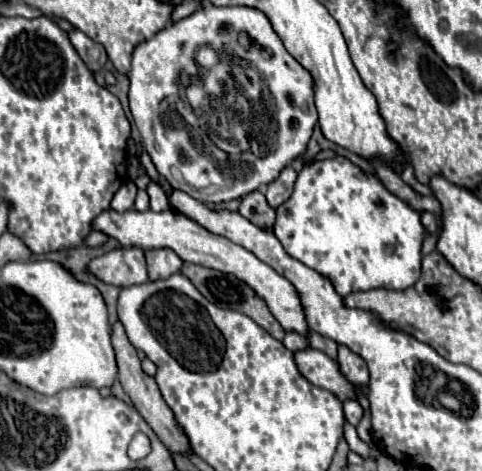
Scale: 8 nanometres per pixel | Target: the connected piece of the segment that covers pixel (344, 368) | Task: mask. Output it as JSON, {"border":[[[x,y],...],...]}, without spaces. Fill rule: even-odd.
{"border":[[[344,345],[338,347],[338,357],[336,357],[336,361],[338,361],[340,373],[342,373],[348,381],[352,381],[352,383],[356,383],[356,385],[362,385],[362,383],[368,381],[368,369],[366,369],[364,359],[358,357],[356,353],[352,353],[348,347],[344,347]]]}

